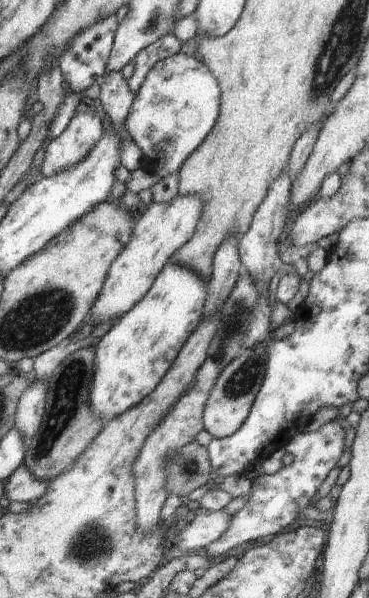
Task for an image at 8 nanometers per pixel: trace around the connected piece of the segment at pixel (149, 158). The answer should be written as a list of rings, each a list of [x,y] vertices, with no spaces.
[[[179,52],[174,56],[170,56],[157,62],[152,69],[146,74],[145,80],[142,83],[139,90],[134,95],[134,100],[132,101],[129,113],[127,114],[127,119],[125,125],[127,127],[128,134],[132,137],[133,141],[137,144],[137,147],[143,152],[144,161],[146,165],[144,167],[145,171],[155,171],[159,176],[163,174],[177,174],[179,168],[183,165],[183,162],[194,152],[200,145],[205,141],[205,138],[215,125],[220,108],[220,87],[215,79],[215,76],[211,73],[211,70],[202,62],[198,61],[189,54],[183,54]]]

